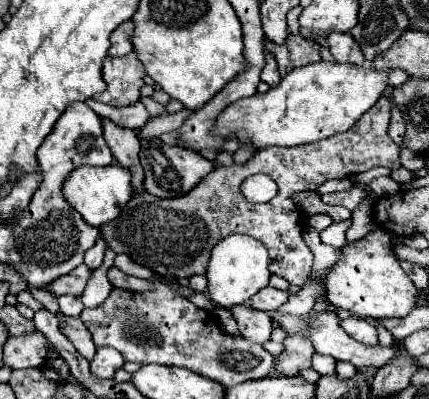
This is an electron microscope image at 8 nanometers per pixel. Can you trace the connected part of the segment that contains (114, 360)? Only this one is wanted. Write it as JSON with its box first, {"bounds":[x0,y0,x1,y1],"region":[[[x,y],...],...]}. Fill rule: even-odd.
{"bounds":[91,348,123,380],"region":[[[97,348],[93,360],[91,360],[91,374],[95,374],[101,380],[113,378],[113,374],[123,366],[123,356],[115,348]]]}

